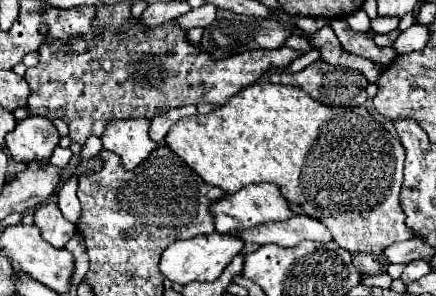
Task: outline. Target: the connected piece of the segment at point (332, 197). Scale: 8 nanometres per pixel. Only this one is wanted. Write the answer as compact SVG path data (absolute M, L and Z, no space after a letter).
M260 81L258 85L240 91L232 101L216 107L208 115L180 119L168 131L166 145L208 185L220 187L226 193L236 193L250 183L278 185L282 197L292 201L292 205L300 209L300 215L324 223L334 241L350 253L372 253L382 259L382 251L388 245L412 237L412 231L404 225L404 211L398 201L406 157L404 147L398 137L388 133L366 111L366 107L328 107L314 101L298 87Z

